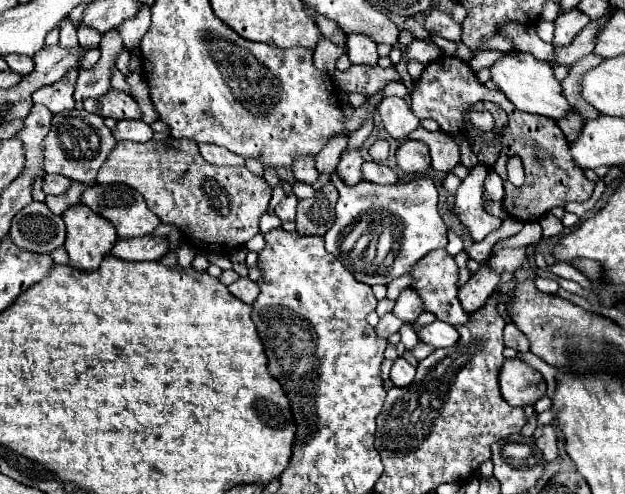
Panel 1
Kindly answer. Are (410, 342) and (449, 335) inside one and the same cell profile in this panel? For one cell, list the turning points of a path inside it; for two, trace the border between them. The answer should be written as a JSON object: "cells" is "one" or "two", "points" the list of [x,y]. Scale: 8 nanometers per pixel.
{"cells":"two","points":[[411,323],[414,332],[416,332],[416,336],[418,336],[419,338],[419,342]]}

